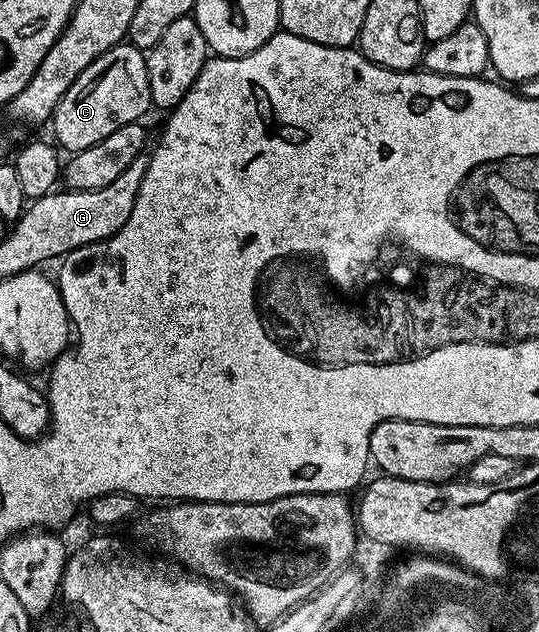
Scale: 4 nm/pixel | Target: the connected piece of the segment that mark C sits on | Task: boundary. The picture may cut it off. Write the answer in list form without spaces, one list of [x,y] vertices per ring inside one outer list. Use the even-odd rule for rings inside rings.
[[[122,41],[79,73],[71,89],[63,93],[59,105],[53,110],[52,138],[58,148],[66,147],[69,153],[76,153],[111,137],[111,133],[115,133],[115,129],[123,129],[123,125],[144,120],[144,115],[151,111],[145,57],[146,52]]]

